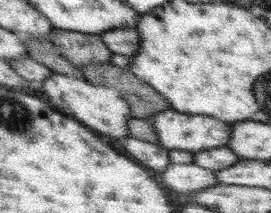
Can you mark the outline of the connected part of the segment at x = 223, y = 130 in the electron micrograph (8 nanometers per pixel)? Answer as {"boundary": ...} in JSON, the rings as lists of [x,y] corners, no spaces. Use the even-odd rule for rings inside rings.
{"boundary":[[[173,109],[159,111],[147,119],[153,125],[159,147],[171,151],[201,151],[211,147],[225,147],[229,141],[229,125],[213,117],[185,115]]]}

